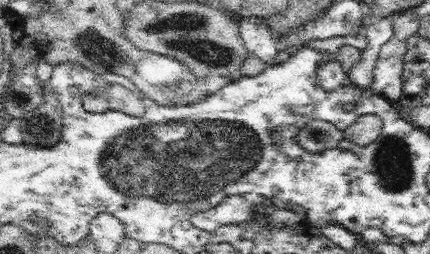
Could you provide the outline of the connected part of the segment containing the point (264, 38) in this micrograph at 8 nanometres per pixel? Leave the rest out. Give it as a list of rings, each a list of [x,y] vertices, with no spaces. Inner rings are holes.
[[[243,17],[239,22],[239,31],[248,52],[254,52],[267,65],[275,62],[279,46],[273,38],[273,30],[266,25],[266,19]]]

